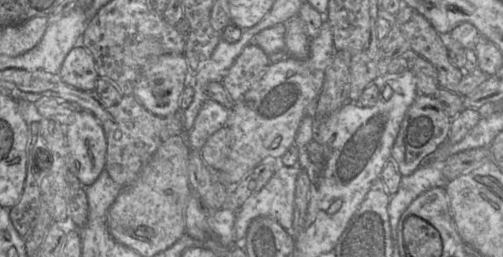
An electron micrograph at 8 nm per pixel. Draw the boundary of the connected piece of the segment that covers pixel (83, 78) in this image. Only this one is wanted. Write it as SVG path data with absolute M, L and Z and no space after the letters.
M80 42L65 57L58 75L65 84L81 91L95 90L99 78L92 55Z

